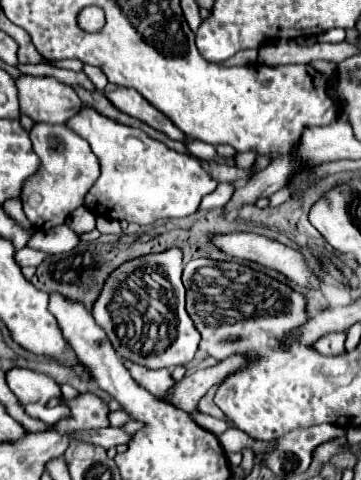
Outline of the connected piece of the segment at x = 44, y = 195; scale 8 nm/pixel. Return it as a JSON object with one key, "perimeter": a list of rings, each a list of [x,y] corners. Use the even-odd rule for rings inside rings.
{"perimeter":[[[35,124],[31,130],[33,150],[41,160],[41,170],[35,178],[27,180],[23,188],[23,210],[35,228],[43,228],[47,222],[55,226],[65,224],[75,208],[81,208],[85,194],[99,178],[99,160],[89,148],[89,142],[75,134],[69,126]]]}

